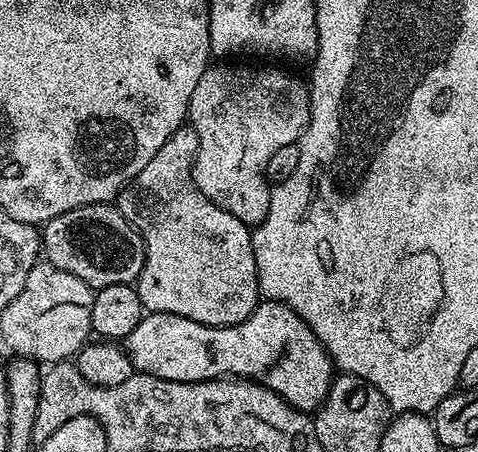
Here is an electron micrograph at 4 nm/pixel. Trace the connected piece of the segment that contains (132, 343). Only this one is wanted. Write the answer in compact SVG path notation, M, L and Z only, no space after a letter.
M269 299L258 304L252 315L248 315L248 319L235 325L205 325L184 319L180 315L147 312L142 321L136 323L134 330L124 338L124 348L137 372L180 383L215 381L217 377L249 379L268 387L292 407L303 411L317 410L325 402L336 376L335 362L331 361L326 348L322 346L320 339L316 339L308 323L304 323L304 319L300 319L300 315L292 311L292 307Z

